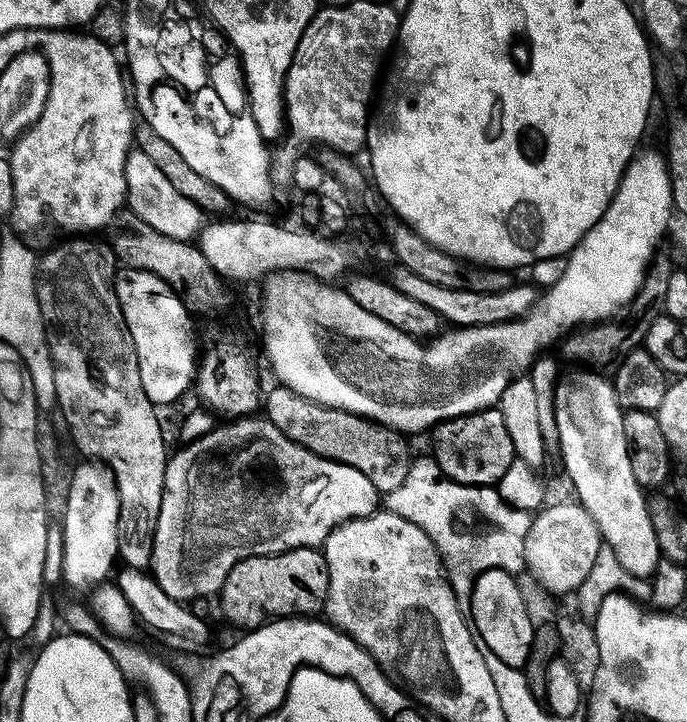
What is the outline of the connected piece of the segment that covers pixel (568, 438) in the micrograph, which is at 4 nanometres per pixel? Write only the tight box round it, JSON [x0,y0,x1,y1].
[556,372,662,577]

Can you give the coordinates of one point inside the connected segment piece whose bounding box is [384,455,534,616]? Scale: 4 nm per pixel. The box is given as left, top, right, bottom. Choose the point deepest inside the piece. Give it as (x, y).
(474, 530)

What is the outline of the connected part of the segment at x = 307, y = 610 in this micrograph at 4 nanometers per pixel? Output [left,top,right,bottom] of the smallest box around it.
[219,548,328,630]

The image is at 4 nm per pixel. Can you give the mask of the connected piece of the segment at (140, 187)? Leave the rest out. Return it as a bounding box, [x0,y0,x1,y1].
[124,150,206,241]

